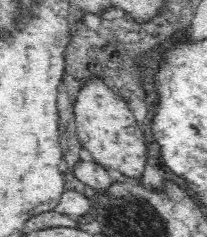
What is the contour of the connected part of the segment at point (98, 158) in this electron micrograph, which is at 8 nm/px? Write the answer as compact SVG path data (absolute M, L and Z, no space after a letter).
M92 76L81 85L73 109L72 116L75 116L75 126L79 141L91 153L93 160L104 167L108 167L108 169L118 169L126 177L140 179L146 162L144 133L122 97L108 87L102 78Z

